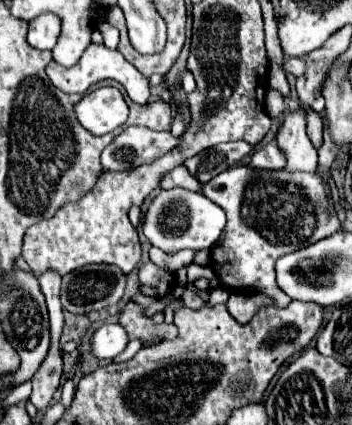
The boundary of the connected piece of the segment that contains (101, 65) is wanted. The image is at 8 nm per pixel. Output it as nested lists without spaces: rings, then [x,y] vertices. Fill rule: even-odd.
[[[90,44],[86,48],[86,52],[82,54],[80,62],[76,66],[72,66],[72,68],[64,68],[64,66],[60,66],[56,62],[50,62],[48,68],[46,68],[46,74],[48,74],[50,82],[56,88],[60,88],[62,92],[68,92],[68,94],[72,94],[72,92],[84,94],[92,84],[110,78],[110,80],[120,82],[126,88],[130,100],[136,102],[136,104],[146,104],[148,102],[148,96],[150,96],[150,92],[148,92],[148,78],[142,76],[118,50],[110,50],[104,44]]]

